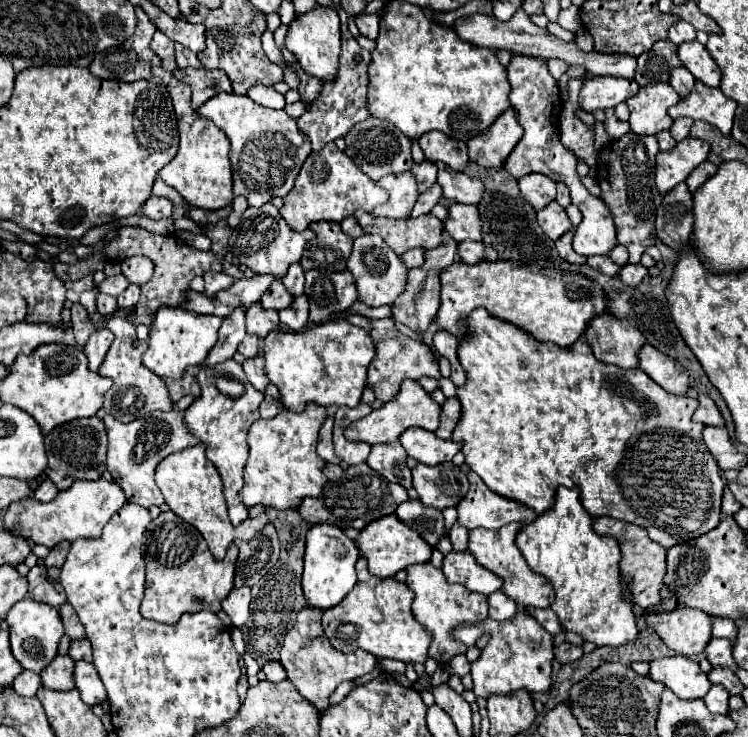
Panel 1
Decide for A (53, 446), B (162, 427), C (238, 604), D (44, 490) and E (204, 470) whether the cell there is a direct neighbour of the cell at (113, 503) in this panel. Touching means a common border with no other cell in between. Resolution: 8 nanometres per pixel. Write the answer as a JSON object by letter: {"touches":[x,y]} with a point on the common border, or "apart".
{"A":{"touches":[80,479]},"B":{"touches":[121,489]},"C":"apart","D":{"touches":[46,501]},"E":"apart"}

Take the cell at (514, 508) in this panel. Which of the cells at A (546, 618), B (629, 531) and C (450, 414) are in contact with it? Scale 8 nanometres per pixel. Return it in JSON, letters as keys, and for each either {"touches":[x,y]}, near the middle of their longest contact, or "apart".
{"A":"apart","B":"apart","C":"apart"}

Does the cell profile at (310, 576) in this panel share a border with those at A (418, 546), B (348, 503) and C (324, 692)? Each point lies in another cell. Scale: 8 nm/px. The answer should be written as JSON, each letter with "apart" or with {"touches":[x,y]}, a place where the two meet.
{"A":{"touches":[357,547]},"B":{"touches":[327,524]},"C":{"touches":[314,607]}}

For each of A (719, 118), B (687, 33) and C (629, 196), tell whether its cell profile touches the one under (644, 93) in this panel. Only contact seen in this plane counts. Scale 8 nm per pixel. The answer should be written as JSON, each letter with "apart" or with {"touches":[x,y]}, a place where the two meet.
{"A":{"touches":[670,107]},"B":"apart","C":{"touches":[642,135]}}

